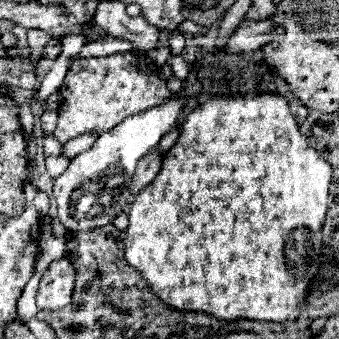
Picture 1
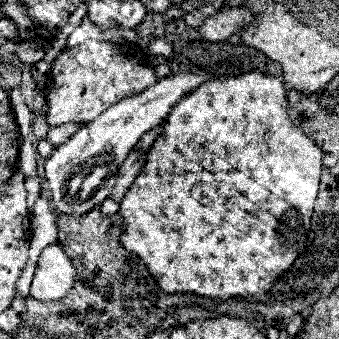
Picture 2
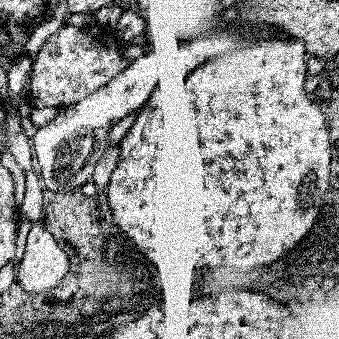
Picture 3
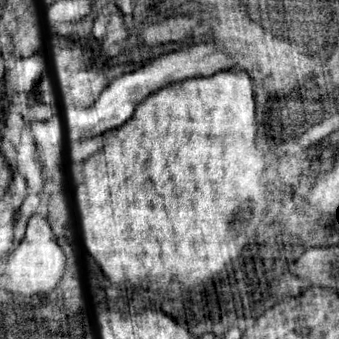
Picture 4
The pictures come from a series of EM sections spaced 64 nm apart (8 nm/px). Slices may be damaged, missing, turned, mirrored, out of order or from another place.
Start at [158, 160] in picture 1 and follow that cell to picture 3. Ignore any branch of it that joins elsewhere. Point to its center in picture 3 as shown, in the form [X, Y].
[104, 171]

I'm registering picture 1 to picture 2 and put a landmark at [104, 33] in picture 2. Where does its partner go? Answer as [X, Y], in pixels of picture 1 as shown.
[113, 46]

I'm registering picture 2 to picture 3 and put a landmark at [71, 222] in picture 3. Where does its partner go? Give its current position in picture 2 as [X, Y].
[83, 239]

